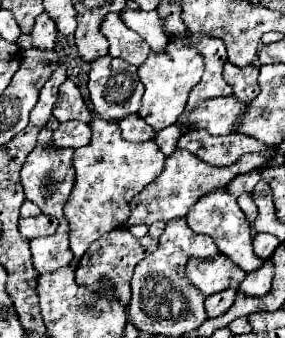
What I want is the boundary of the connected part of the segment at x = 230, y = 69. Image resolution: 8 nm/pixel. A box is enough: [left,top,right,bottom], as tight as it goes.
[224,62,258,104]

